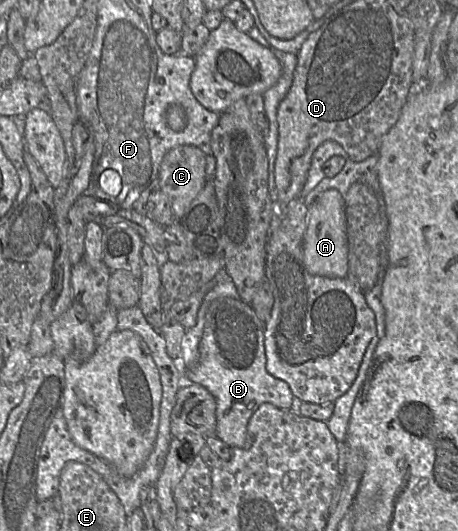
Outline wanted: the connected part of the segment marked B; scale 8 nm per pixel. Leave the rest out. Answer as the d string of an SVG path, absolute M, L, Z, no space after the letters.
M221 297L221 298L218 298L210 303L208 310L207 310L207 313L206 313L206 317L205 317L203 334L202 334L202 337L201 337L201 340L199 343L199 359L193 367L188 367L185 370L184 378L186 381L203 386L215 398L215 400L216 400L216 430L215 430L214 435L218 439L222 440L224 443L229 445L231 448L248 449L251 447L252 439L248 435L247 425L248 425L248 422L249 422L251 416L258 409L258 407L261 406L262 404L270 403L281 410L293 411L296 409L297 404L307 403L307 402L298 401L294 397L289 385L286 382L273 377L266 370L266 354L265 354L265 347L264 347L264 323L258 317L258 315L255 313L255 311L251 308L251 306L249 304L245 303L241 299L233 299L230 297Z

